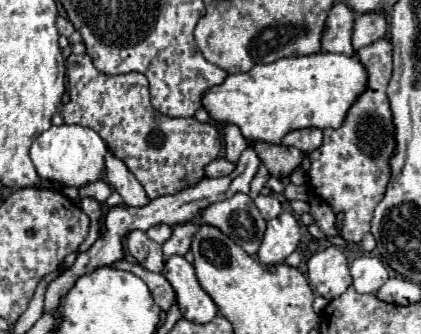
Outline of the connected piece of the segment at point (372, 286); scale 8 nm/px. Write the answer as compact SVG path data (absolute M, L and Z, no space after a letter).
M359 256L359 258L355 258L353 264L351 264L351 276L353 276L355 290L361 292L361 294L375 292L389 280L387 268L375 256Z

